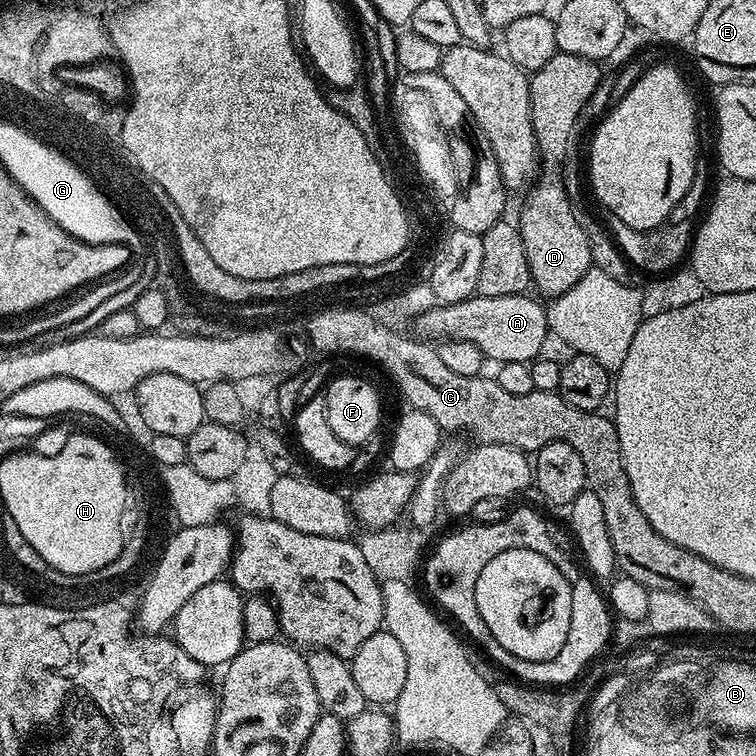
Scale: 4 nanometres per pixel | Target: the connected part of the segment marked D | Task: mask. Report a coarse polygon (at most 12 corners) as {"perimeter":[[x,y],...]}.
{"perimeter":[[557,50],[531,73],[543,164],[518,227],[534,288],[562,295],[594,266],[556,163],[600,84]]}

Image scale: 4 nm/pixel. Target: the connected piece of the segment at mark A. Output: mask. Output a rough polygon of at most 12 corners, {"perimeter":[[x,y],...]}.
{"perimeter":[[531,295],[437,306],[429,331],[474,342],[485,361],[540,356],[548,313]]}

